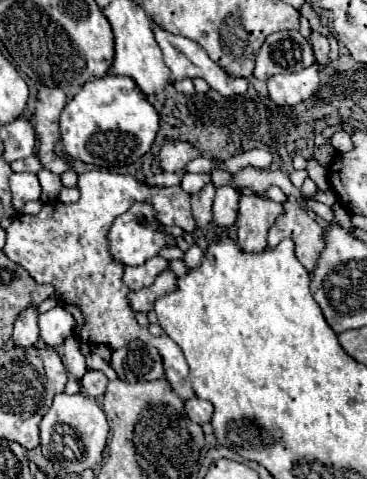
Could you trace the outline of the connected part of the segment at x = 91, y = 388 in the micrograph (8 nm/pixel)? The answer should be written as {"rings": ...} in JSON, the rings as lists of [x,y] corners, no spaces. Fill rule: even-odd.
{"rings":[[[86,371],[86,375],[80,379],[82,391],[86,395],[104,395],[108,387],[108,379],[102,371]]]}

